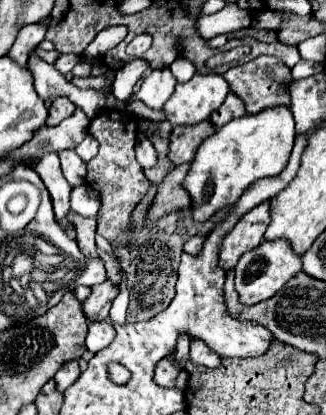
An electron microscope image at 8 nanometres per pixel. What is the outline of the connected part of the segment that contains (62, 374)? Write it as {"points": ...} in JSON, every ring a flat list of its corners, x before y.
{"points":[[71,360,67,364,63,364,63,368,55,374,55,382,57,382,57,390,59,392,65,392,77,378,81,376,81,370,79,370,79,364,77,360]]}

